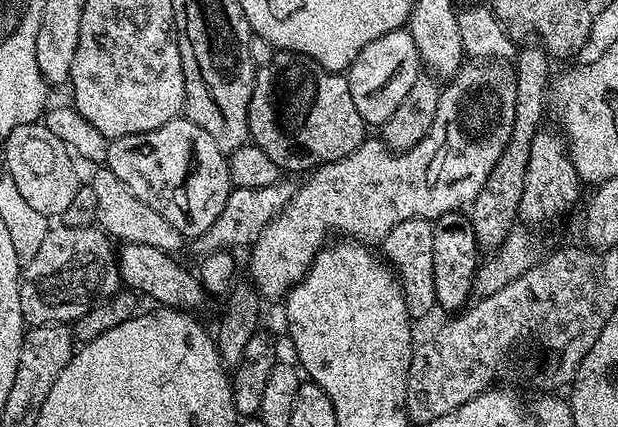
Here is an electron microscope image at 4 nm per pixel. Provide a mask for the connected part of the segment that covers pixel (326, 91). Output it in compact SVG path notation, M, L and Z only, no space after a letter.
M276 51L269 62L259 66L254 79L253 95L248 105L249 138L251 144L262 147L282 171L303 174L327 161L337 161L354 151L366 139L366 126L347 96L340 95L332 101L331 76L314 59L300 53Z

